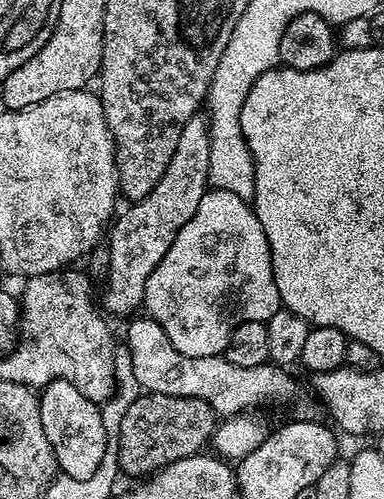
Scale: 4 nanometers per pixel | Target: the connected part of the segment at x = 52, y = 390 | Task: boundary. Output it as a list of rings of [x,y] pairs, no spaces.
[[[67,380],[53,381],[40,391],[41,415],[43,430],[47,432],[47,440],[51,440],[51,448],[55,452],[58,471],[71,480],[87,480],[105,455],[107,444],[111,440],[103,424],[101,406],[87,400],[79,388],[67,384]]]

